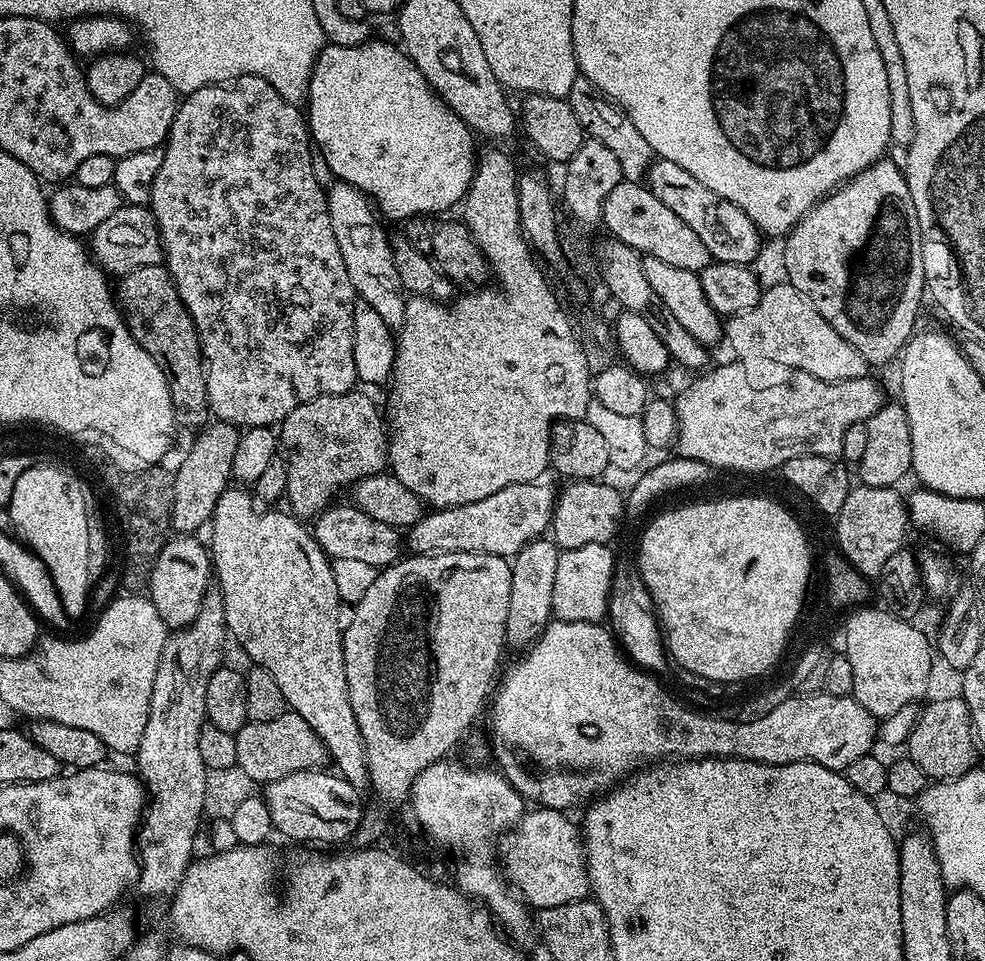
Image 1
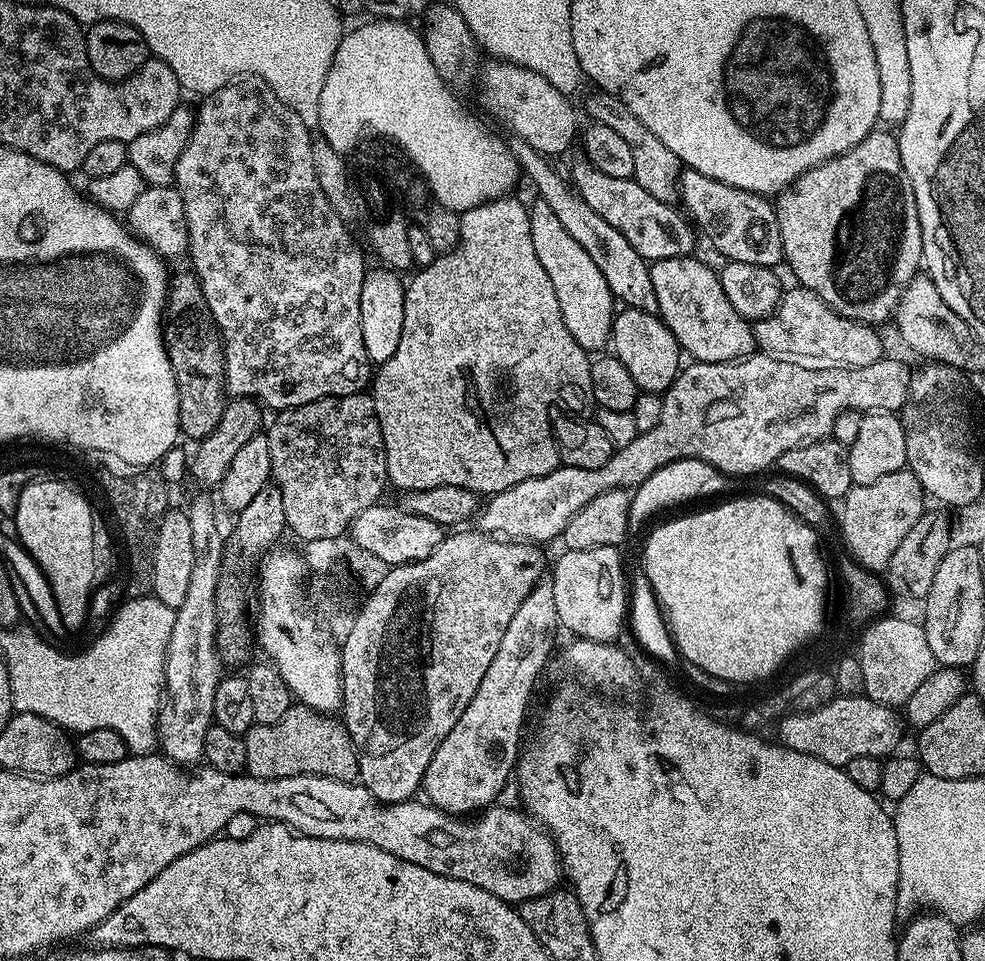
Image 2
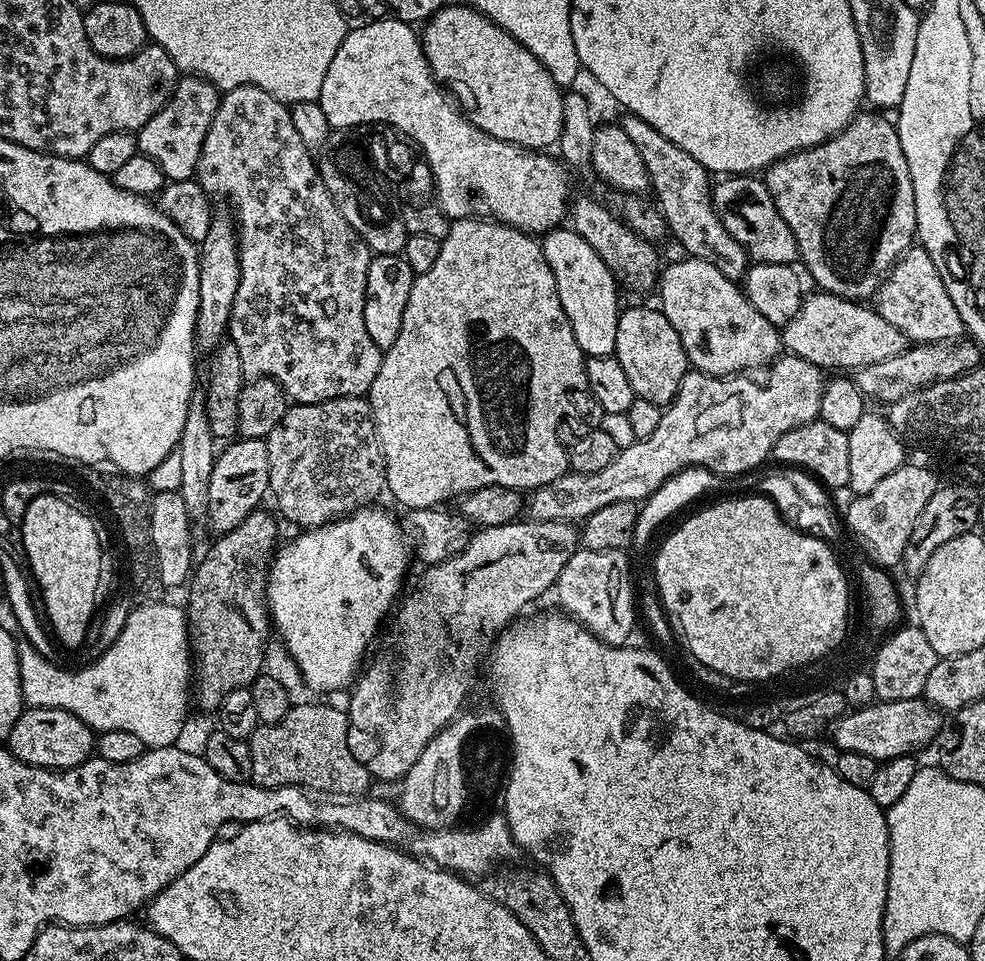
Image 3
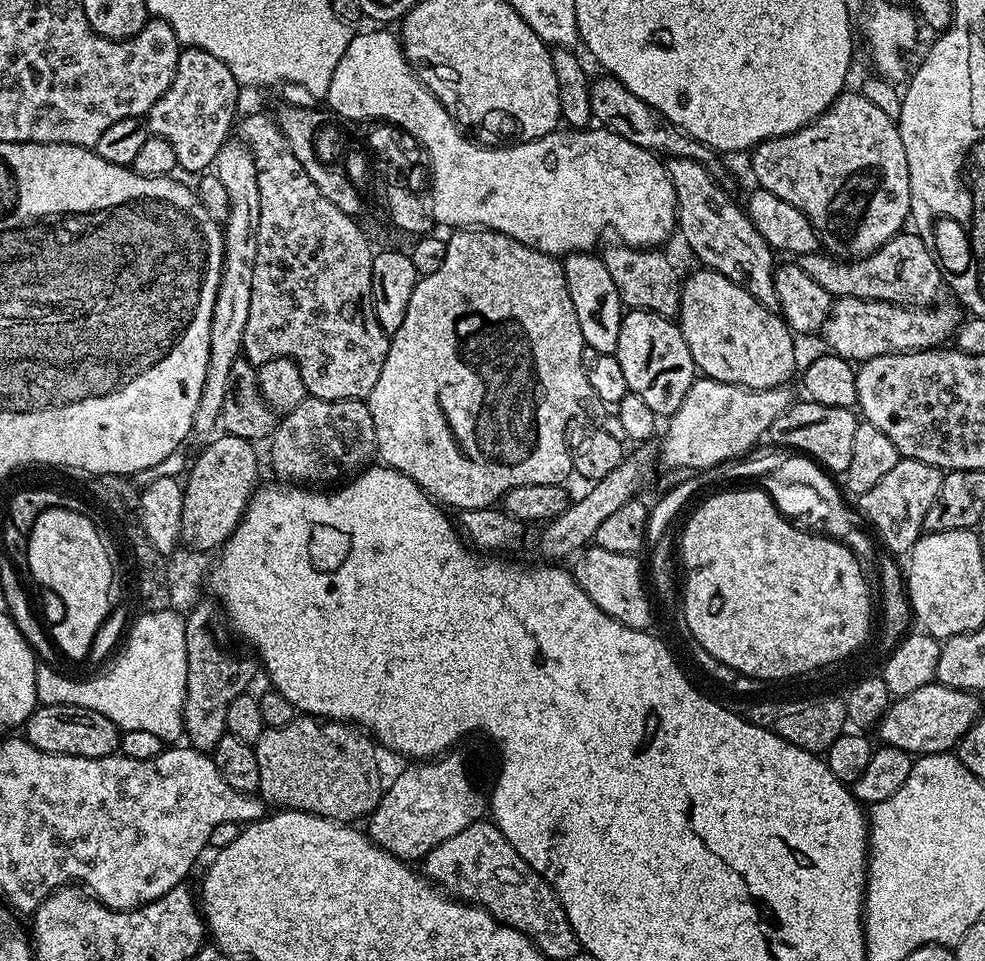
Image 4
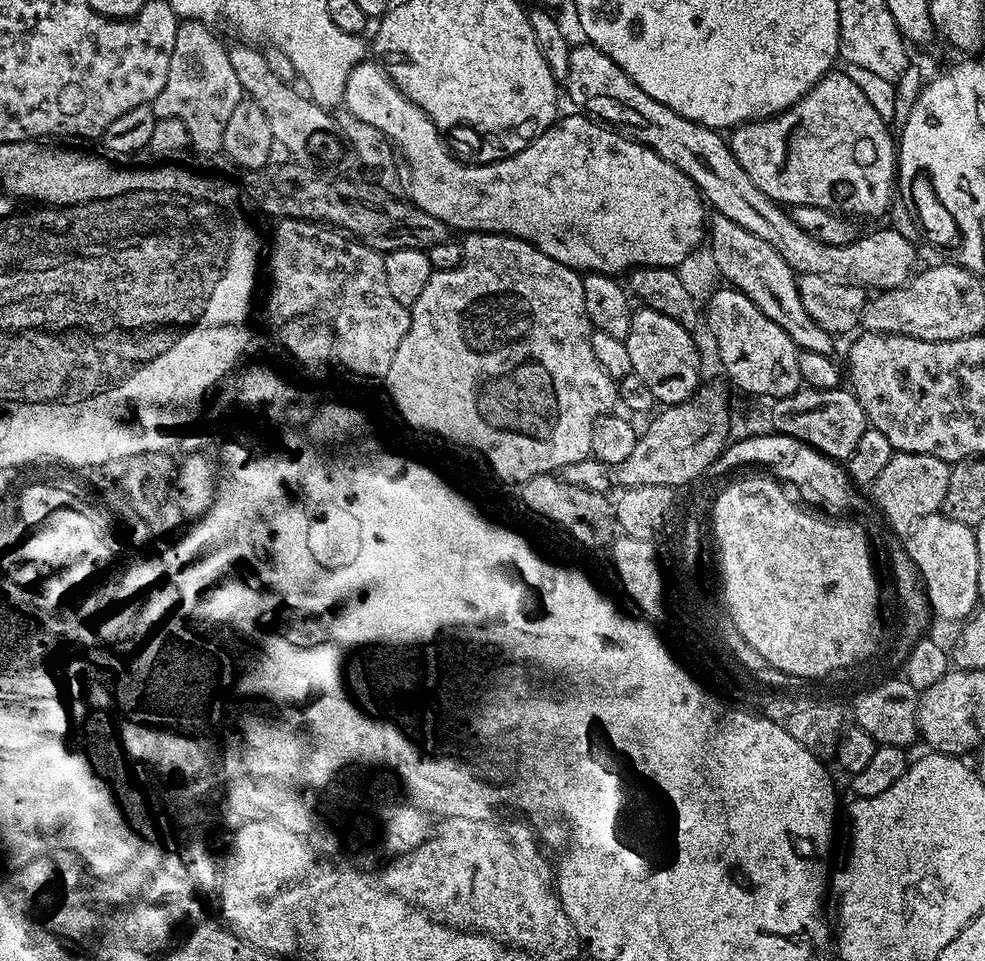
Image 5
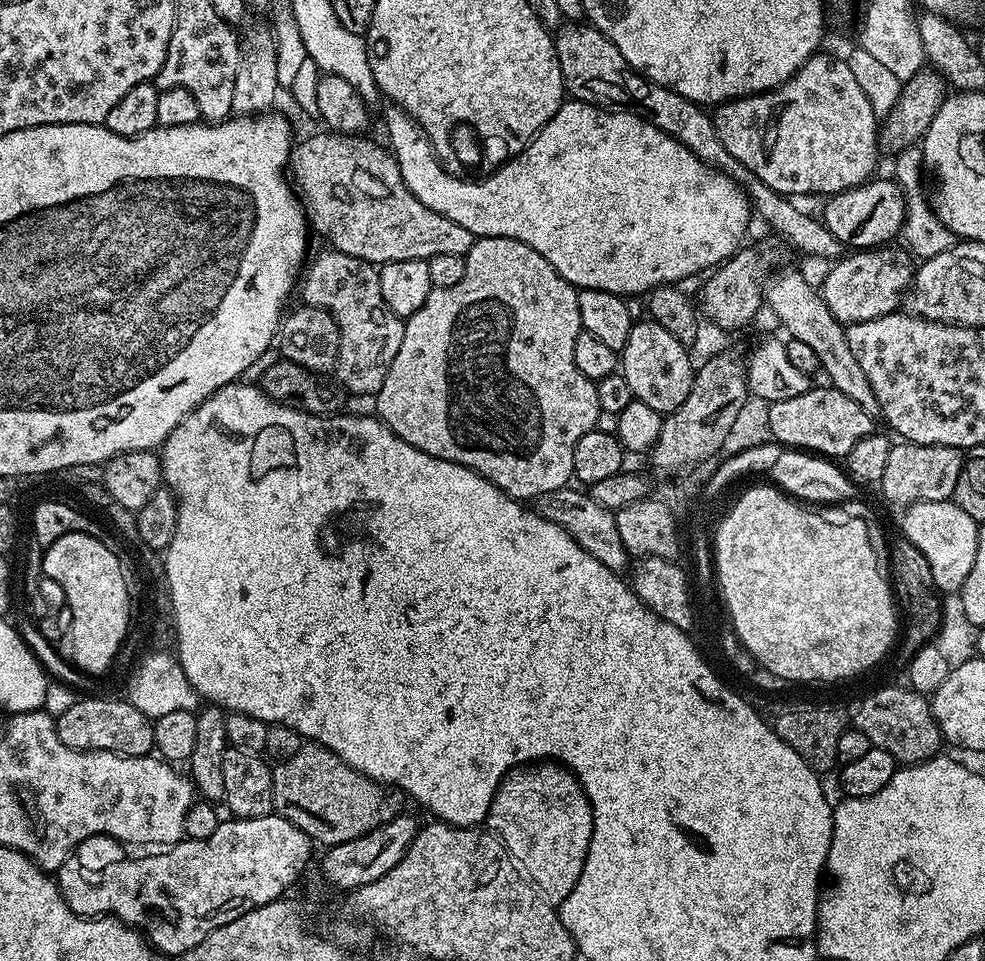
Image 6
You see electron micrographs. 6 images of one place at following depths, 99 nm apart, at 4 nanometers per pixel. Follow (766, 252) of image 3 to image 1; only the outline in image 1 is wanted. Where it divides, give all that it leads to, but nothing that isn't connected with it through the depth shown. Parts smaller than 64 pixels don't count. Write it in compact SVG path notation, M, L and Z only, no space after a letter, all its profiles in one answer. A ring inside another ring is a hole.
M658 158L653 161L646 175L646 184L654 196L673 210L674 214L677 214L682 222L686 222L686 226L690 226L690 230L705 243L713 261L745 266L753 263L751 260L760 252L762 233L741 208L734 206L734 202L714 194L702 182L698 182L698 178L669 160Z

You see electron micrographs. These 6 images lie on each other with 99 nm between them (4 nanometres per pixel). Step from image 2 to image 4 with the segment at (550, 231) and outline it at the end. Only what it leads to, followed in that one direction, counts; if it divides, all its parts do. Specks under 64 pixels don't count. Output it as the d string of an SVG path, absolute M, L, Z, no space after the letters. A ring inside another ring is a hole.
M574 252L563 257L564 276L568 280L570 302L574 302L574 314L578 314L578 326L582 326L582 338L587 347L596 352L615 353L618 330L622 319L620 295L606 270L603 259L592 252Z

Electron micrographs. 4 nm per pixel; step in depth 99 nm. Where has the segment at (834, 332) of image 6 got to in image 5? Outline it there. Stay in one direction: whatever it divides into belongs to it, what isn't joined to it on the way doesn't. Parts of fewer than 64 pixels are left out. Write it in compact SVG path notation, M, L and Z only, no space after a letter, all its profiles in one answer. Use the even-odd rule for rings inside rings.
M719 214L713 215L710 220L710 249L716 263L716 271L724 276L729 285L735 286L739 291L746 293L750 302L770 318L772 324L782 326L788 337L800 350L814 350L818 354L832 356L833 333L822 330L818 322L806 310L806 306L800 297L800 282L797 273L792 267L770 246L770 242L762 242L758 234L750 234L738 222L730 222L730 218Z

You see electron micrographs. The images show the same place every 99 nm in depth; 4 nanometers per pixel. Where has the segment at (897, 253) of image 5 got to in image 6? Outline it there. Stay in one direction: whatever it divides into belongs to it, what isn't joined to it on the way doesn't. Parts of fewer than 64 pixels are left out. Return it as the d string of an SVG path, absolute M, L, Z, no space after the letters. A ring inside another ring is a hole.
M568 22L555 33L556 57L558 66L562 70L564 87L567 95L574 100L584 100L588 104L601 106L615 106L624 110L636 99L644 100L648 96L648 109L642 112L644 119L658 126L666 134L670 134L682 146L692 151L703 164L711 164L713 168L719 168L721 172L729 173L733 180L748 193L751 207L757 217L761 216L782 239L788 244L793 244L800 252L808 256L817 256L820 260L832 262L841 255L842 245L834 234L819 219L816 220L808 212L795 208L793 201L780 192L770 190L755 174L746 170L742 162L738 162L722 146L722 138L718 138L718 130L714 130L714 122L711 115L701 105L692 100L685 100L683 96L672 88L664 88L660 84L652 84L643 76L629 68L626 58L588 22Z

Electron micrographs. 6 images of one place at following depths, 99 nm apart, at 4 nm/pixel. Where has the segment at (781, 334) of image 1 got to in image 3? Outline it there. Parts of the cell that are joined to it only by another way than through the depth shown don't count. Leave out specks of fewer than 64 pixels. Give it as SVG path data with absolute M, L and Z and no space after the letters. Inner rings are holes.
M823 290L813 293L813 296L812 293L805 295L798 314L794 314L794 318L790 318L788 323L783 325L782 344L791 355L801 356L806 362L818 365L821 370L863 370L904 352L906 338L897 328L890 326L890 322L886 322L886 318L882 318L882 314L878 314L875 307L855 300L843 300L841 296L832 296Z

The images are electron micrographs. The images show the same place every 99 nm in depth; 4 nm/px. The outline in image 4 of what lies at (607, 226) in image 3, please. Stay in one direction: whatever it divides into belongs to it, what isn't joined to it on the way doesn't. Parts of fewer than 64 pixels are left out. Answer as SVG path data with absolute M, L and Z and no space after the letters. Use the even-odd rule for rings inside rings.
M615 242L602 252L606 270L610 270L610 278L620 295L621 305L628 310L641 312L657 312L660 316L675 317L680 310L680 290L682 287L681 273L677 272L664 257L663 251L650 248L629 248L623 242Z

